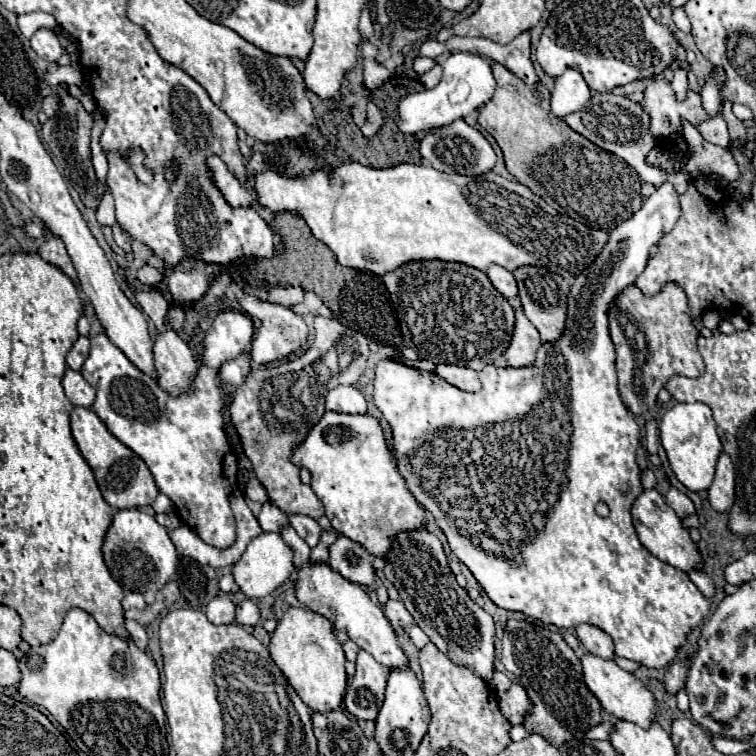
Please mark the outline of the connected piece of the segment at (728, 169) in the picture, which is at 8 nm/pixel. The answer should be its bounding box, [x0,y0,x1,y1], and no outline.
[683,122,741,182]

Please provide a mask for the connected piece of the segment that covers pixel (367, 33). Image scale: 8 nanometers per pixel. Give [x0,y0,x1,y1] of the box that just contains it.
[359,5,374,41]

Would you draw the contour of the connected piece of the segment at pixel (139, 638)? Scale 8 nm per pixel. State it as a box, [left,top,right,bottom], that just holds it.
[125,620,147,650]

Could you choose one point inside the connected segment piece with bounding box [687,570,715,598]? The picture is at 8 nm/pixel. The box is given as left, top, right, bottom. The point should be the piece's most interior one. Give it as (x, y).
(698, 577)

